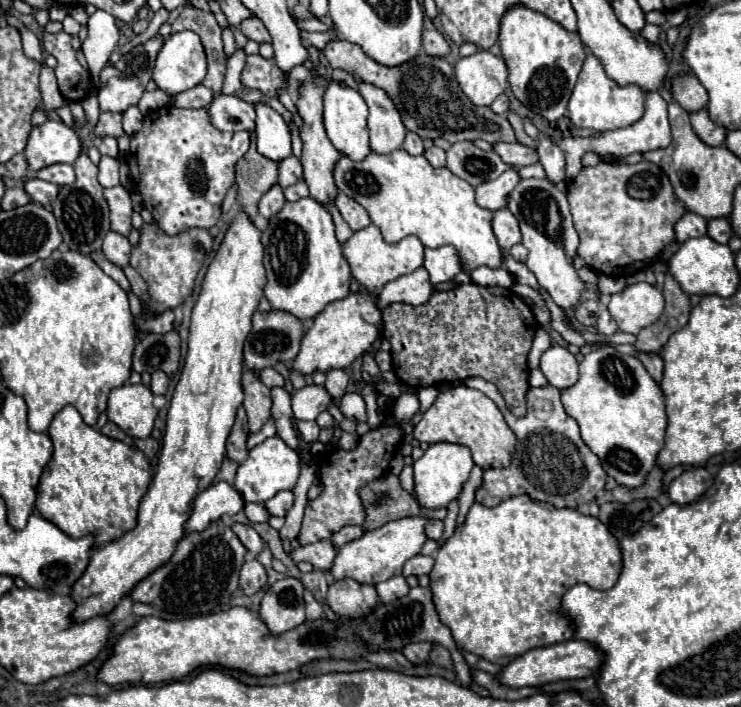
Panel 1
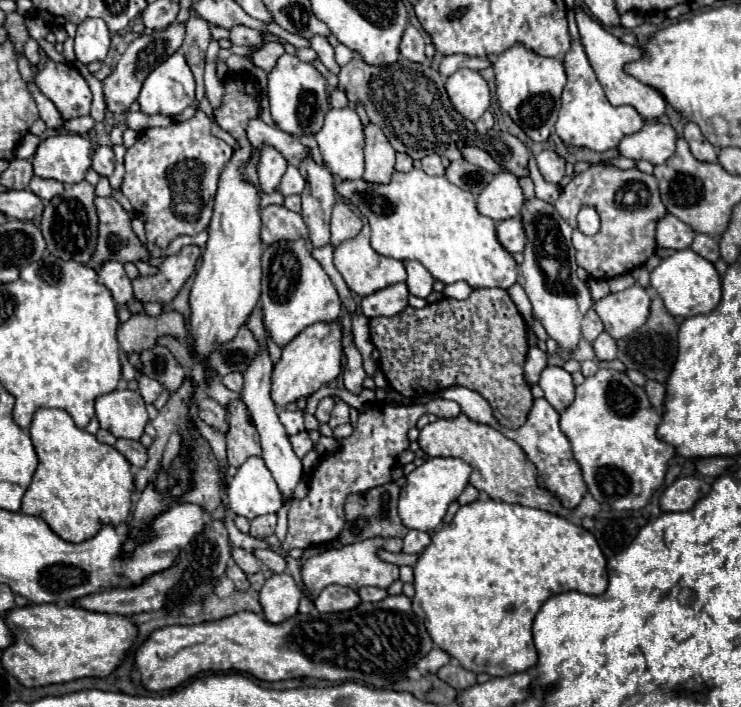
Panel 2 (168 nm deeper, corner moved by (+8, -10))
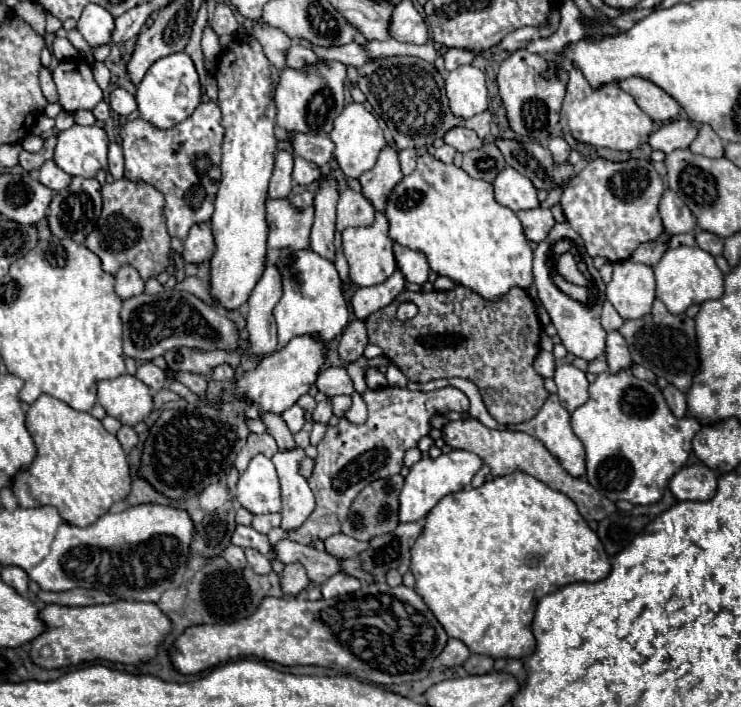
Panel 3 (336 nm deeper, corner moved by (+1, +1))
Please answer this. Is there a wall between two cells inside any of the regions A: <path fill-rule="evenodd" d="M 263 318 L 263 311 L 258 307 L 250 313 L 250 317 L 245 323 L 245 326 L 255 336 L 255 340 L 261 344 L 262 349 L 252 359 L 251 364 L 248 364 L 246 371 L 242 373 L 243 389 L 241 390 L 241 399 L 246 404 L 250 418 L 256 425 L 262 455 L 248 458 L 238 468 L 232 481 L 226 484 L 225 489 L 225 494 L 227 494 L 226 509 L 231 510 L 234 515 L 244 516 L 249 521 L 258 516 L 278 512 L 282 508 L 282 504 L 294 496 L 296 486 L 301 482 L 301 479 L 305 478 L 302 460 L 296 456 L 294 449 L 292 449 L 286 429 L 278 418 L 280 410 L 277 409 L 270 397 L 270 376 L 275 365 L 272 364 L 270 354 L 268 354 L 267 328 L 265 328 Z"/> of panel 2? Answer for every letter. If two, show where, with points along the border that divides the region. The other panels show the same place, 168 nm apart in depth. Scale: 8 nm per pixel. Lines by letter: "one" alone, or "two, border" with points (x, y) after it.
A: two, border (261, 456), (265, 467), (281, 493), (283, 502)

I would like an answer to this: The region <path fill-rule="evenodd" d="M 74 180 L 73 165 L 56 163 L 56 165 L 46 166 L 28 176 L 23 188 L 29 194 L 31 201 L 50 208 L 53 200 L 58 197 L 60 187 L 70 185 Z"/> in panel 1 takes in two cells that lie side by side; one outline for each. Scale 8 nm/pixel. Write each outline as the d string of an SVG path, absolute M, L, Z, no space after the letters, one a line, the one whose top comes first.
M56 163L56 165L46 166L41 170L37 170L33 176L35 178L40 178L40 180L53 182L61 187L74 182L75 170L73 165Z
M33 175L26 178L23 188L29 194L31 201L47 208L50 208L53 200L58 197L60 190L60 186L53 182L40 180L40 178L35 178Z

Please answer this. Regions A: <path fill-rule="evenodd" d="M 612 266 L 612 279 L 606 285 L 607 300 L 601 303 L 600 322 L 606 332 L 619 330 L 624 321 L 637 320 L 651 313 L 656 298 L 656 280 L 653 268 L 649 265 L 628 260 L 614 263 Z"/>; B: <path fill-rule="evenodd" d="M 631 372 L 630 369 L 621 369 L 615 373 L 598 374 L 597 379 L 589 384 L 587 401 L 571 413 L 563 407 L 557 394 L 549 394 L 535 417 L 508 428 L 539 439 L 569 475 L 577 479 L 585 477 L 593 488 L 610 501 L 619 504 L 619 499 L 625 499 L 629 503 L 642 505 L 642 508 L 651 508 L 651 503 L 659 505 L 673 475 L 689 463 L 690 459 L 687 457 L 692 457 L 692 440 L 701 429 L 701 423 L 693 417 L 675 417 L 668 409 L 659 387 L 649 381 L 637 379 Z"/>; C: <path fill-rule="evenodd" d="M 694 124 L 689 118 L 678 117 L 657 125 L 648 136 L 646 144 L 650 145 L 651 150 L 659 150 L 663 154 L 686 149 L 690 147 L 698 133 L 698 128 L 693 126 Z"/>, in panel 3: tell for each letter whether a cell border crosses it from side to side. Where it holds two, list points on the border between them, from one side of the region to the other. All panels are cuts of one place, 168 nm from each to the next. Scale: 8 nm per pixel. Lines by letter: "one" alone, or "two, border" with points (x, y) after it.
A: two, border (605, 300), (615, 310), (624, 320)
B: two, border (570, 413), (572, 432), (584, 449), (585, 476)
C: one

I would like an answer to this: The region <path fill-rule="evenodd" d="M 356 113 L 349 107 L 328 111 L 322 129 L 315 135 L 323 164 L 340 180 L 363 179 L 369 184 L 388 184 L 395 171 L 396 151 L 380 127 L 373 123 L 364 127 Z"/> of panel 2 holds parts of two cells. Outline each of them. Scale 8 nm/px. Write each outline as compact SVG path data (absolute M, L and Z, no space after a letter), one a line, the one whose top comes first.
M331 108L325 117L322 129L315 135L323 164L331 170L331 174L340 180L356 181L362 179L365 172L365 135L364 126L357 112L352 108Z
M376 124L365 126L364 135L365 172L362 179L369 184L388 184L395 171L396 151Z

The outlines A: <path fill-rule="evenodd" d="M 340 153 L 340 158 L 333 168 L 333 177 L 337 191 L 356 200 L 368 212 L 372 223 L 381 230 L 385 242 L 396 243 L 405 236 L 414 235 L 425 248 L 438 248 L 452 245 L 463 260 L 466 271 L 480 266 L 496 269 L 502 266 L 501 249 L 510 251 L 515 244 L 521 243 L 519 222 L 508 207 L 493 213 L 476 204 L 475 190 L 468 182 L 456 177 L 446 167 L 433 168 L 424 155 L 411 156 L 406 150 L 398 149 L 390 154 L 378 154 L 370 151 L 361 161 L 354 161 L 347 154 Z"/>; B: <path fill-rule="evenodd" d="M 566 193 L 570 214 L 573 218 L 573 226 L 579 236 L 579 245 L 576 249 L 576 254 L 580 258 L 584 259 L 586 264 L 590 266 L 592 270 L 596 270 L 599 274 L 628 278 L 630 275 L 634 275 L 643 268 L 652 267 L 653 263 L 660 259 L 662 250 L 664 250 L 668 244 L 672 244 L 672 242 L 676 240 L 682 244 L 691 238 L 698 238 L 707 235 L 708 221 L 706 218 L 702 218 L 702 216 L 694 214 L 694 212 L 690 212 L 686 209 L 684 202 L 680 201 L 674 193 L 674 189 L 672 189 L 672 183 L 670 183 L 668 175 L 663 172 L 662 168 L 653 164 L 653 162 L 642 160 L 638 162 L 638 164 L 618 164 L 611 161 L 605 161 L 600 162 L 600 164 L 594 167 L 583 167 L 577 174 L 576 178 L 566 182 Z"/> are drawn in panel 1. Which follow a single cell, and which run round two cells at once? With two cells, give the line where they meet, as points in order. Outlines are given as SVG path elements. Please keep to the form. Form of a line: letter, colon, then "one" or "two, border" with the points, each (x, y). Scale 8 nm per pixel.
A: two, border (493, 213), (491, 230), (497, 244), (501, 248)
B: two, border (689, 211), (674, 226), (676, 239)

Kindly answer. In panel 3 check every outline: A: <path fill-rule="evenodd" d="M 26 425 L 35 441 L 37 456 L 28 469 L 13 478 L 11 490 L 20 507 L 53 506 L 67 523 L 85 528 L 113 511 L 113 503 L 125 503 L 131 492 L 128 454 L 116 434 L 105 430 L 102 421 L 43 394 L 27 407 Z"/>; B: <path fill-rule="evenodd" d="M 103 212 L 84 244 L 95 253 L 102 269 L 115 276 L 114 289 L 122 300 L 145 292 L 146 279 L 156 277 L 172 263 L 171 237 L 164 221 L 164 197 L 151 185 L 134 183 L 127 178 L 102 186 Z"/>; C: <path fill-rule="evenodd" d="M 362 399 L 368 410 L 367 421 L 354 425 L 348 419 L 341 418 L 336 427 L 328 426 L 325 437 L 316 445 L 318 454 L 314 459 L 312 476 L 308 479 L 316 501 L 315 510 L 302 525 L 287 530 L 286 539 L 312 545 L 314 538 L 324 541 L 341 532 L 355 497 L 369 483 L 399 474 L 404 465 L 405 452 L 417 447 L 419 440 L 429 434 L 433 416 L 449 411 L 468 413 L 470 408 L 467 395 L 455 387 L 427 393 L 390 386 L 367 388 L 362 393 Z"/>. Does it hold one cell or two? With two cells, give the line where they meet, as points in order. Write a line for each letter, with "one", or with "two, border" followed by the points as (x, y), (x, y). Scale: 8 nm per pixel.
A: one
B: two, border (115, 275), (116, 271), (123, 264), (127, 263), (145, 280)
C: one

